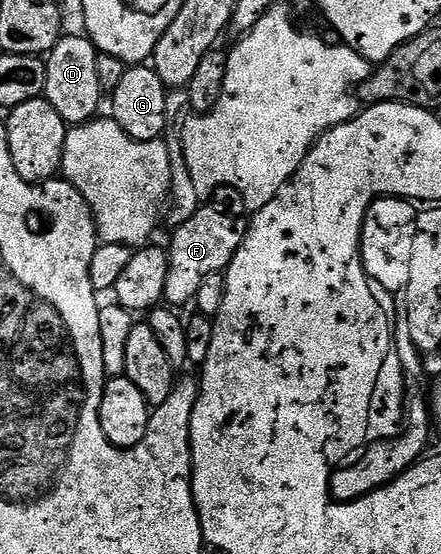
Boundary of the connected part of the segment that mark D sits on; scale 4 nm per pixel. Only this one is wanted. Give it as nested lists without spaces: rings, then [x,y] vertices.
[[[64,36],[46,55],[47,75],[43,93],[47,102],[53,104],[53,108],[57,108],[59,115],[69,124],[92,121],[100,113],[99,101],[105,98],[103,85],[97,76],[97,60],[100,56],[91,39],[86,36]]]

